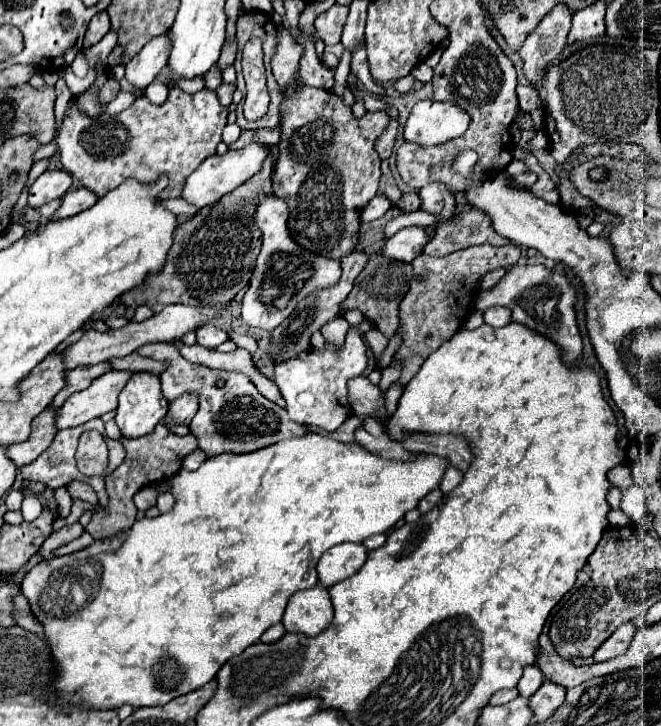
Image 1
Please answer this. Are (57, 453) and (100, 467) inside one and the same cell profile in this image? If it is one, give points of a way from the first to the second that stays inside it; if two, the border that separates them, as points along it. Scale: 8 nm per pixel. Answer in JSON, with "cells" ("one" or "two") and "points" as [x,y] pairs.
{"cells":"two","points":[[102,476],[82,474],[78,468],[75,455],[79,444],[79,437],[84,432],[95,430],[105,435]]}

